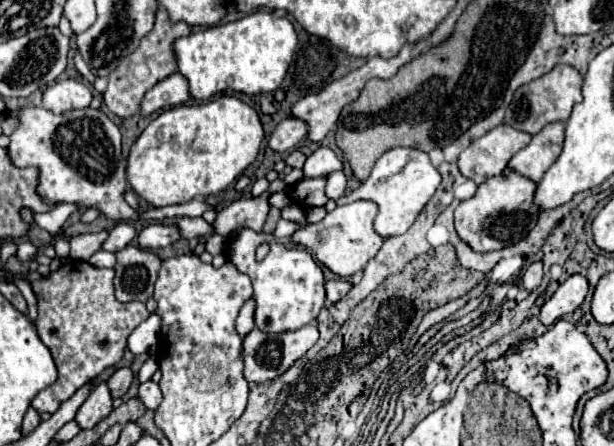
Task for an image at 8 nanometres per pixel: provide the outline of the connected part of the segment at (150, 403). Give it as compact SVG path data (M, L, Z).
M147 381L147 383L139 385L139 399L143 401L145 409L155 411L155 409L159 407L161 399L163 399L163 397L161 397L161 389L159 389L159 385L153 383L153 381Z

